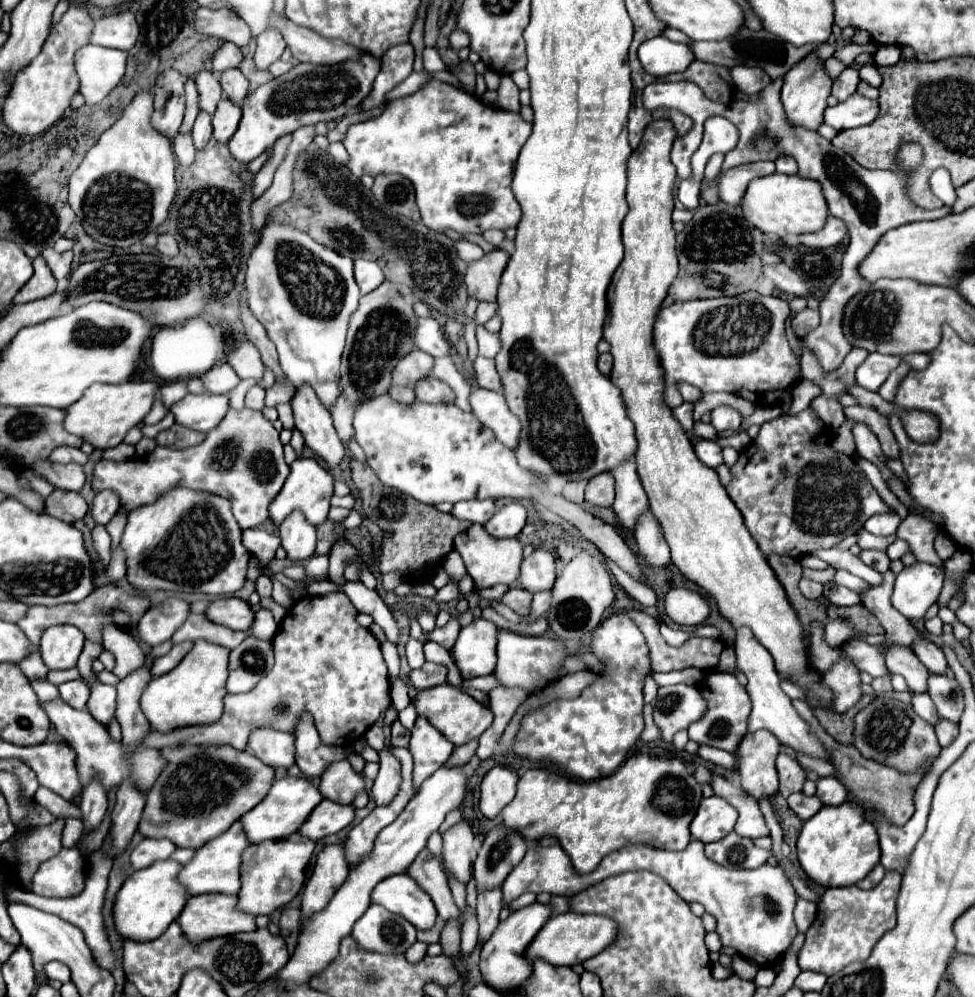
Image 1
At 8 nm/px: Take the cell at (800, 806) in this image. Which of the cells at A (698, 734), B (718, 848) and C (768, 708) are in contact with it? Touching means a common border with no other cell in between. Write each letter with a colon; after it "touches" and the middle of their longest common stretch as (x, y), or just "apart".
A: apart
B: apart
C: apart

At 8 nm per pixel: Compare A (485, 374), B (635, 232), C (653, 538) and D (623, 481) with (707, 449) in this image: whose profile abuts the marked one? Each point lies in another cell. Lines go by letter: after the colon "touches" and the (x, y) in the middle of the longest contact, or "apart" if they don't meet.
A: apart
B: touches (699, 459)
C: apart
D: apart

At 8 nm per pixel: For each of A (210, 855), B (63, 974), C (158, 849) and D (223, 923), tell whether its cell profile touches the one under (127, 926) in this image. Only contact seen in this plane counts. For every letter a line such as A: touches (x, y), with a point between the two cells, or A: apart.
A: touches (181, 883)
B: apart
C: touches (152, 864)
D: touches (181, 909)

